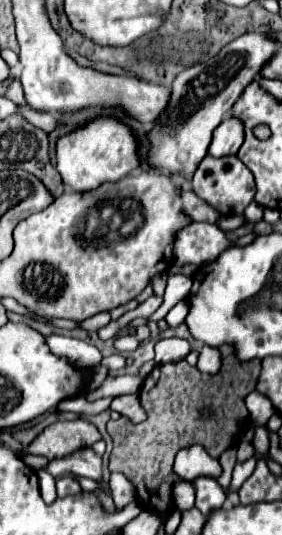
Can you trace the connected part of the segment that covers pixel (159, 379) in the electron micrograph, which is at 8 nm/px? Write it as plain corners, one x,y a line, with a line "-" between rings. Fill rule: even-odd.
220,346
222,366
216,374
200,374
186,360
166,362
154,366
146,376
140,392
140,404
146,410
146,420
130,424
126,416
108,422
108,434
114,440
110,454
110,470
122,472
136,488
136,498
142,510
152,514
168,514
174,508
174,484
182,478
174,472
176,452
190,444
204,444
204,448
220,456
230,446
238,444
246,426
250,424
250,412
244,398
256,390
260,376
260,360
238,362
230,346
-
200,408
212,408
214,420
200,420
-
124,448
124,450
122,450
-
124,456
124,458
122,458

